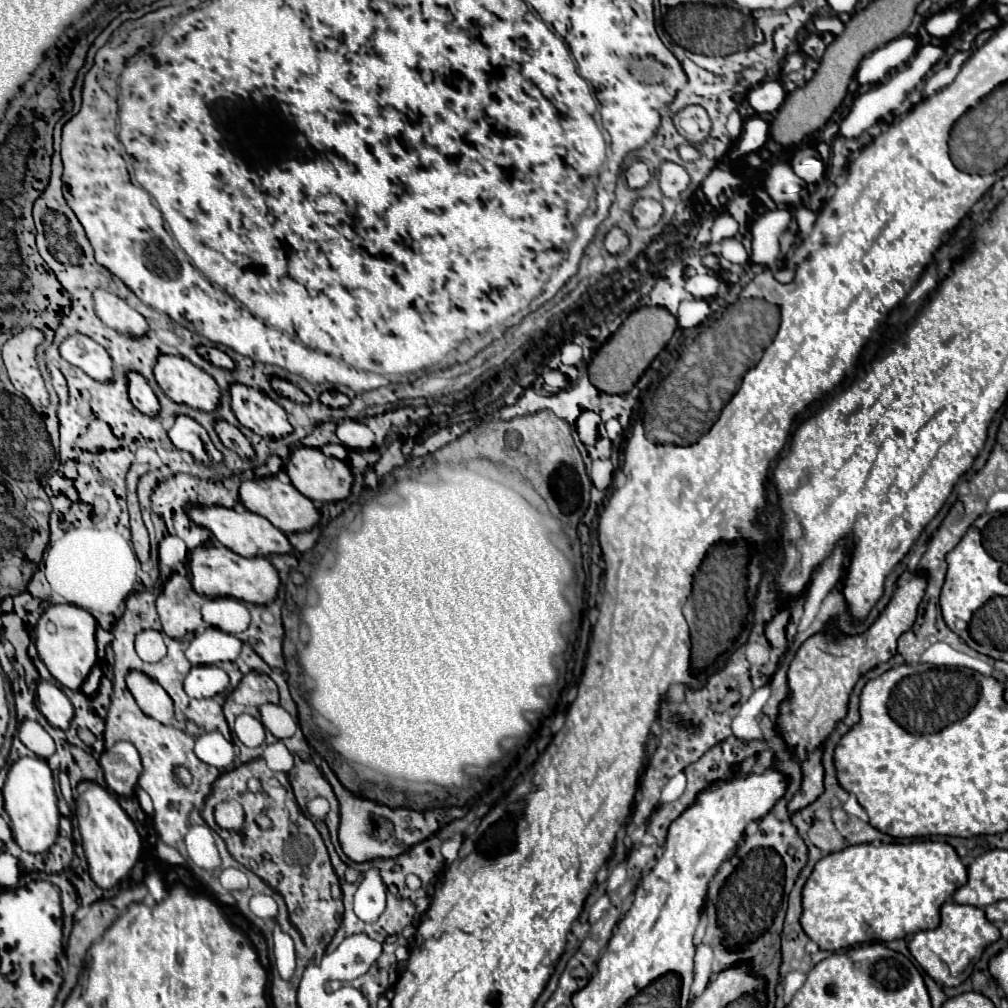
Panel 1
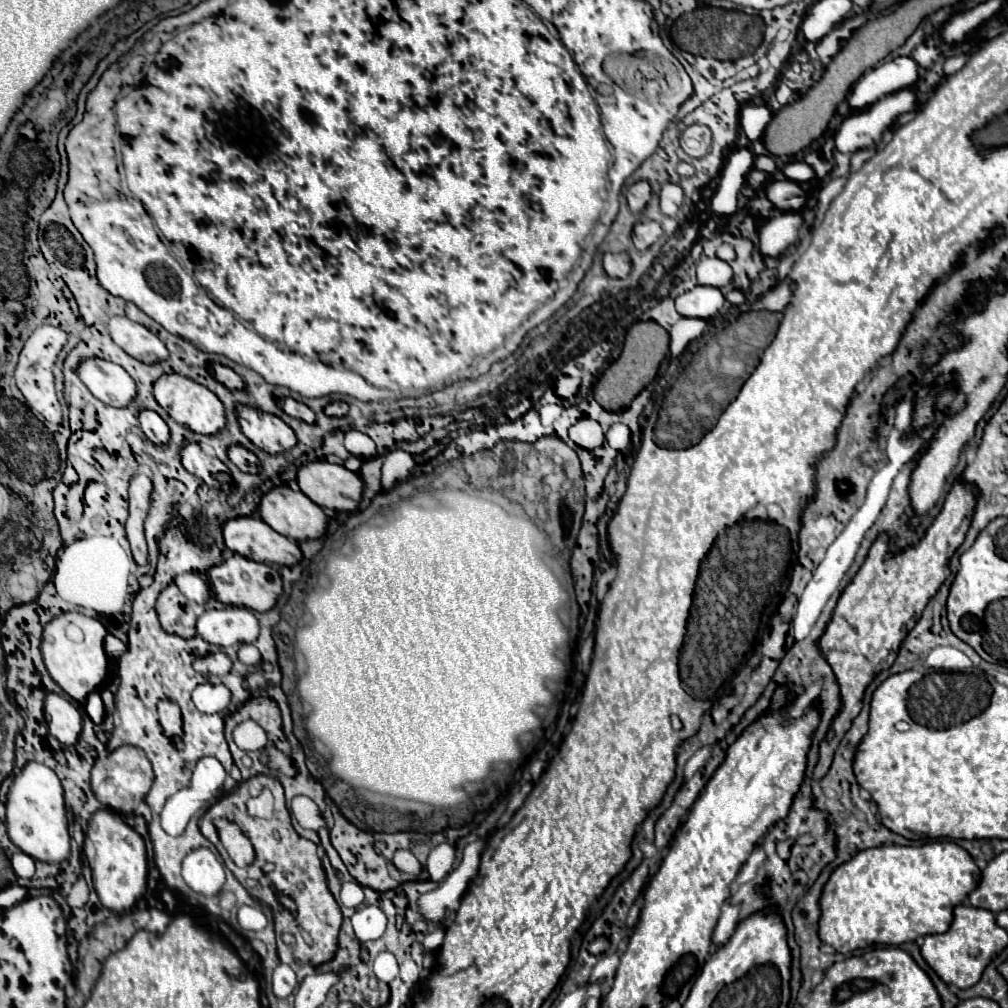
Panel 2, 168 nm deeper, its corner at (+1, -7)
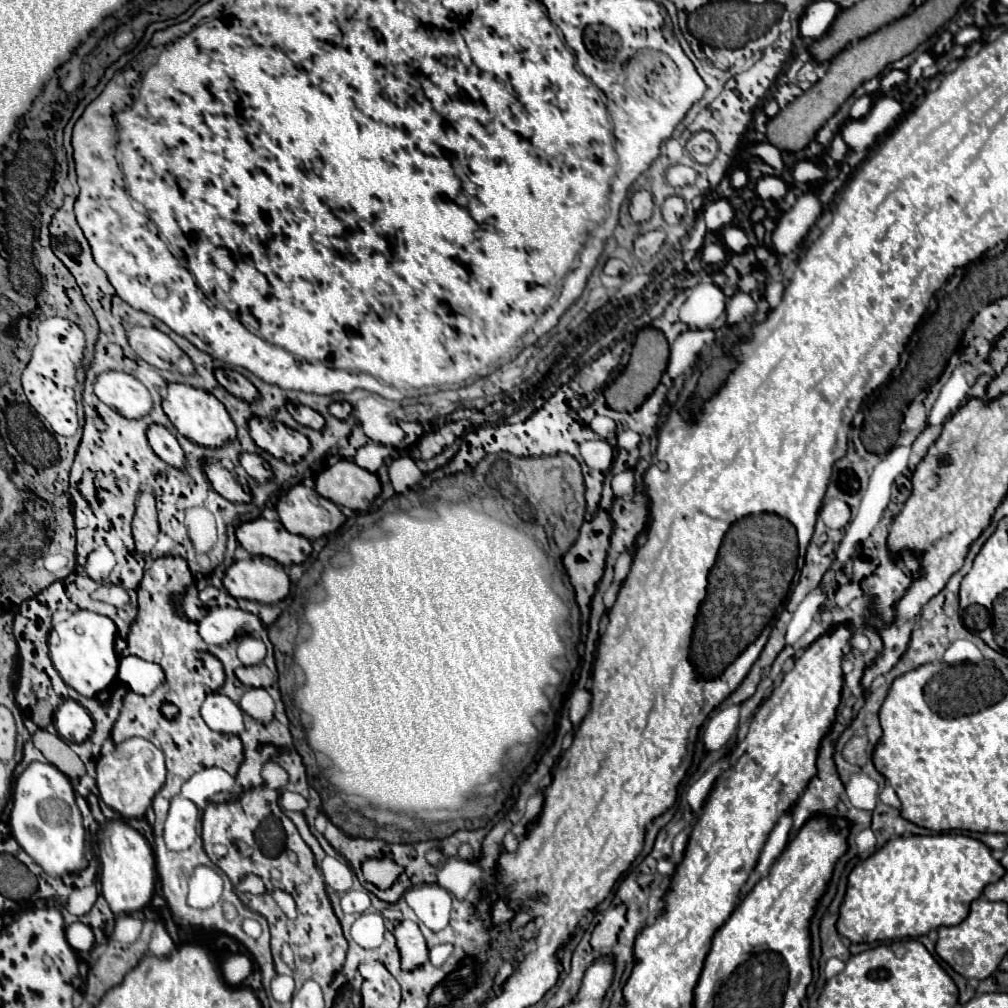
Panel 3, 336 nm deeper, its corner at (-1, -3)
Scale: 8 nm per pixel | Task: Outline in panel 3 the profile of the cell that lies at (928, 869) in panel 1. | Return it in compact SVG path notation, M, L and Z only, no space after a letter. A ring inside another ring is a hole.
M929 834L889 840L849 874L847 894L839 910L837 930L841 936L855 944L871 944L899 938L917 938L941 926L957 926L967 918L971 902L981 896L983 888L991 882L997 882L1003 874L1005 868L991 856L991 848L981 840L965 834Z

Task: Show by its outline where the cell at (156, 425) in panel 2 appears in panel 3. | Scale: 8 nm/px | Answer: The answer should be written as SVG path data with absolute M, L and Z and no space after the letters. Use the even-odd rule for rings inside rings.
M151 426L147 430L147 438L149 438L149 444L151 444L153 452L163 462L175 466L177 470L185 468L185 452L181 450L179 442L175 440L175 436L169 430L165 430L163 426Z

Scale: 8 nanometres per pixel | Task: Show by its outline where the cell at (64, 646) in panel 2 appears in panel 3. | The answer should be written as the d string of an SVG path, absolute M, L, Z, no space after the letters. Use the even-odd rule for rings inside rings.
M89 610L73 612L65 622L59 622L49 634L49 654L55 670L65 680L65 684L69 684L81 696L87 698L93 698L95 694L109 688L117 680L119 668L119 654L115 652L115 634L117 626L111 618Z

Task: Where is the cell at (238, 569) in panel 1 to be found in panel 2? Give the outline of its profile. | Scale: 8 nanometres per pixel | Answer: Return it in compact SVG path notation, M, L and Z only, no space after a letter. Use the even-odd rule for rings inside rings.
M239 554L231 556L227 562L221 562L217 566L209 568L209 582L213 588L213 594L219 602L223 604L233 604L233 606L245 606L255 612L267 612L275 606L279 594L283 592L281 586L281 576L275 568L267 564L259 564L253 560L247 560Z

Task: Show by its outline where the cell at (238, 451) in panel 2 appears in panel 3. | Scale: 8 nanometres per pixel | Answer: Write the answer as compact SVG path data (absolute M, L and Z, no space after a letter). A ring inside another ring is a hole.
M241 454L241 458L239 458L239 462L241 462L241 466L245 468L245 472L253 478L253 480L257 480L259 484L265 484L265 482L269 482L271 478L273 478L273 470L271 470L271 466L263 460L263 458L259 458L257 454Z

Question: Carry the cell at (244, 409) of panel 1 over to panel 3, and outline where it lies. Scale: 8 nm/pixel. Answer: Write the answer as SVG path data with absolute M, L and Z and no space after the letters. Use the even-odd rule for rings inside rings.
M251 418L249 428L251 428L251 438L261 450L269 452L275 458L281 458L287 462L291 460L291 464L299 462L311 448L309 440L303 434L299 434L297 430L291 430L289 426L283 426L281 422Z

